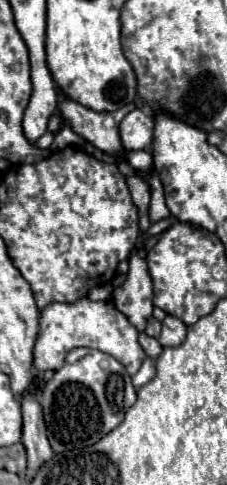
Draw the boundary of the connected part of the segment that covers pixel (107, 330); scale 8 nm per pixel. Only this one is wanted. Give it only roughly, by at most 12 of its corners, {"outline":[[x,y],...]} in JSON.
{"outline":[[111,300],[41,312],[33,366],[59,370],[69,350],[111,354],[133,376],[147,358]]}

